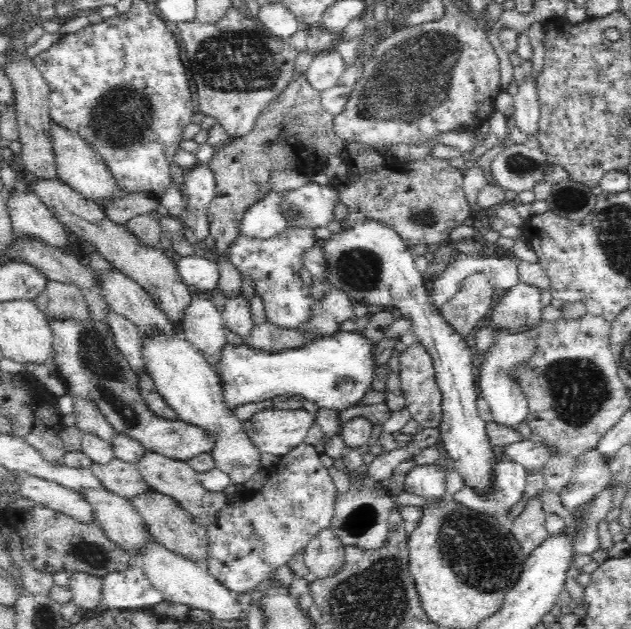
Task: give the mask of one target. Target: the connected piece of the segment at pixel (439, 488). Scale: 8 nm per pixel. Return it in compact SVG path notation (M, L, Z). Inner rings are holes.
M433 465L411 467L403 477L403 491L421 498L441 499L447 497L445 477Z

